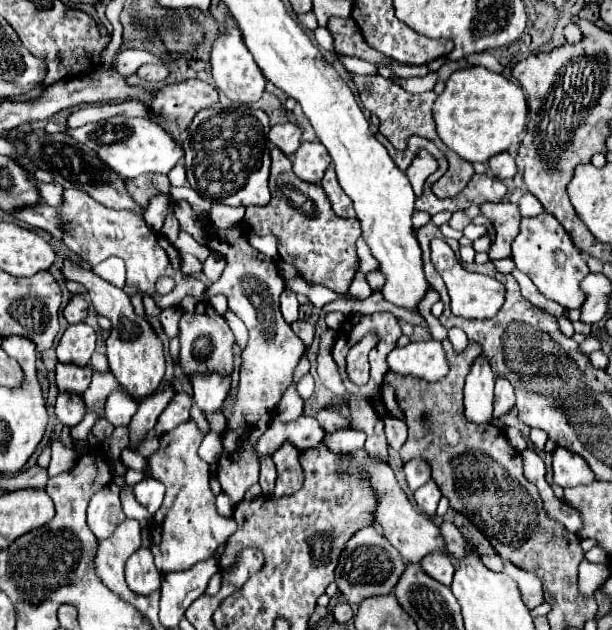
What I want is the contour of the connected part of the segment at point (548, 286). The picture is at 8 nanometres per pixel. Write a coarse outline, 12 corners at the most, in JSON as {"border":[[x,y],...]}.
{"border":[[555,216],[521,220],[515,266],[565,308],[589,274]]}

